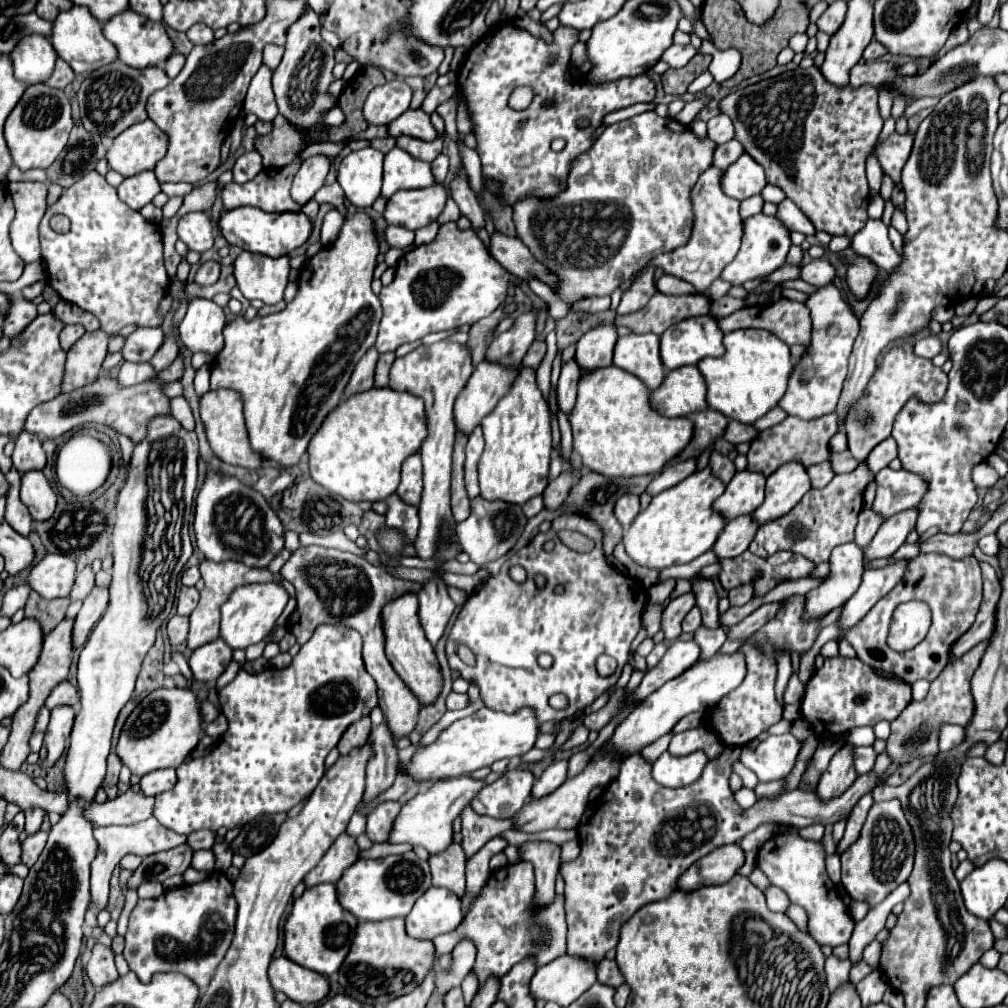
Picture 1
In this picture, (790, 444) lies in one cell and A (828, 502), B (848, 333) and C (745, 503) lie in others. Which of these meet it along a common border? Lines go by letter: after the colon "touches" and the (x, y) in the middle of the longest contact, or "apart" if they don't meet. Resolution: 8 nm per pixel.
A: apart
B: touches (811, 418)
C: touches (756, 470)

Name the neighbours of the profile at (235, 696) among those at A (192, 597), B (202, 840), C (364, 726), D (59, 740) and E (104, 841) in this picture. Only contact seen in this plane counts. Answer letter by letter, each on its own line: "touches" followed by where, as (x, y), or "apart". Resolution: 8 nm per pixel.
A: apart
B: touches (203, 828)
C: touches (349, 727)
D: apart
E: touches (168, 828)

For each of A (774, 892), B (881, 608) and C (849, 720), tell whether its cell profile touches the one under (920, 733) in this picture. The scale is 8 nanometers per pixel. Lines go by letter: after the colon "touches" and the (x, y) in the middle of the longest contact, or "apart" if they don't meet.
A: apart
B: touches (940, 673)
C: touches (901, 712)

